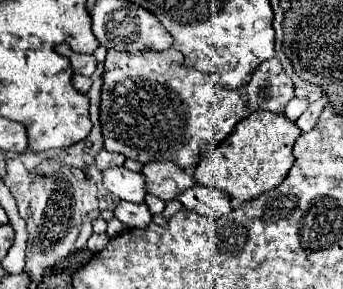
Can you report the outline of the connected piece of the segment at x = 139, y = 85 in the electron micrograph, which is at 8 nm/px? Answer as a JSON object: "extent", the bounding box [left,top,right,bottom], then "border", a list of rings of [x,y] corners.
{"extent":[102,49,295,169],"border":[[[176,49],[166,51],[108,51],[106,55],[106,73],[104,73],[104,87],[102,87],[102,135],[106,151],[122,153],[128,159],[136,159],[140,163],[150,161],[172,161],[182,169],[194,167],[212,147],[222,143],[238,121],[248,117],[254,111],[274,111],[282,113],[286,103],[294,98],[295,86],[292,79],[284,73],[280,61],[276,57],[264,61],[254,71],[248,85],[240,89],[222,89],[212,77],[206,73],[198,73],[198,69],[190,69],[182,61],[182,53]]]}

